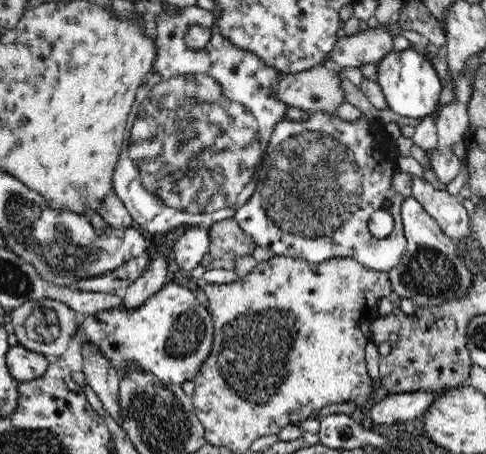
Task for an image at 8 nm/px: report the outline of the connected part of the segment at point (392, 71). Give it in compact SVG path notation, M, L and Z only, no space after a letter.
M407 47L404 50L393 50L387 53L377 64L377 82L385 95L388 108L399 116L409 118L423 118L433 112L439 94L441 94L441 81L430 62L433 51L425 47Z

